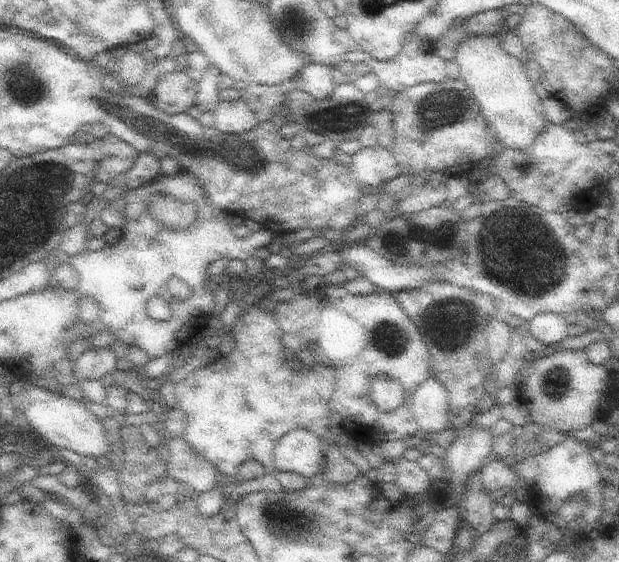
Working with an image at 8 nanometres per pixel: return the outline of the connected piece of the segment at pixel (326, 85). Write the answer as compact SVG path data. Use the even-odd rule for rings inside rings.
M310 62L297 74L297 80L292 82L291 87L303 90L318 100L324 100L336 85L332 72L333 69L329 66Z

